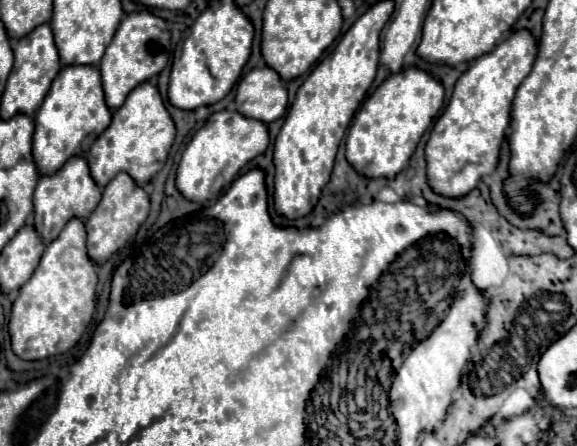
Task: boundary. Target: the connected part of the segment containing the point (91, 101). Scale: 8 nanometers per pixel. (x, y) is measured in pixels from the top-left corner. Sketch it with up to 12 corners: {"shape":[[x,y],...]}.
{"shape":[[62,67],[34,115],[40,175],[110,125],[100,73]]}

